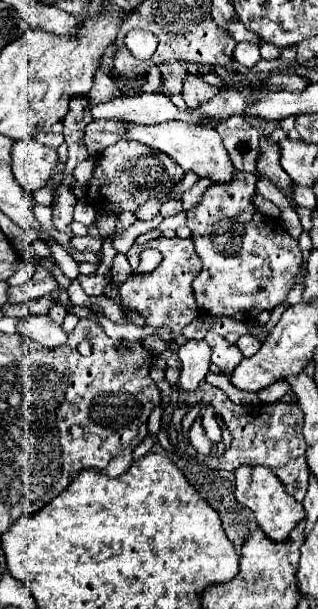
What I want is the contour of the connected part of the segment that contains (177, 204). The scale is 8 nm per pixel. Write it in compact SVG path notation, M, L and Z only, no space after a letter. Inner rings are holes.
M169 200L161 206L160 214L162 217L175 216L183 209L182 200Z

